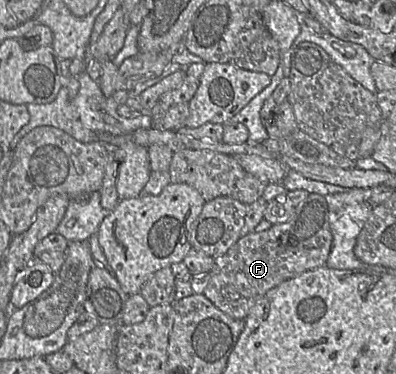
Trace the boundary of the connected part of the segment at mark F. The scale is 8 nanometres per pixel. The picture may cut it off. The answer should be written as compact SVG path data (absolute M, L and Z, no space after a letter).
M309 194L291 219L273 225L263 232L252 232L241 237L224 255L215 258L210 281L203 295L219 310L236 320L245 320L255 304L272 288L298 275L326 266L333 243L325 196Z

